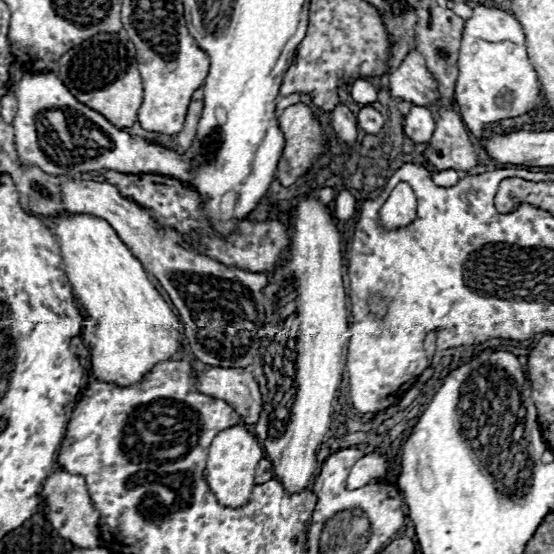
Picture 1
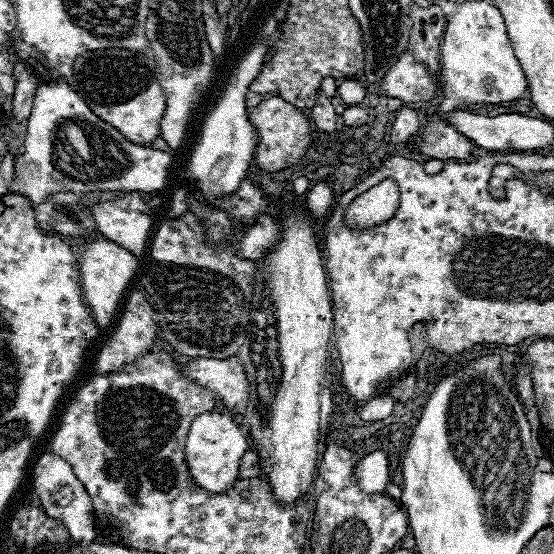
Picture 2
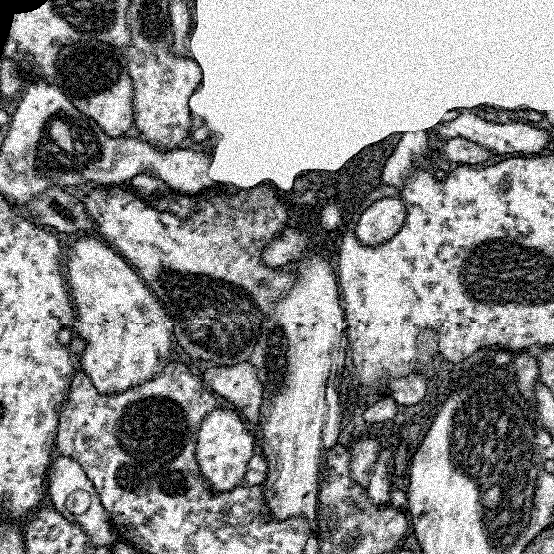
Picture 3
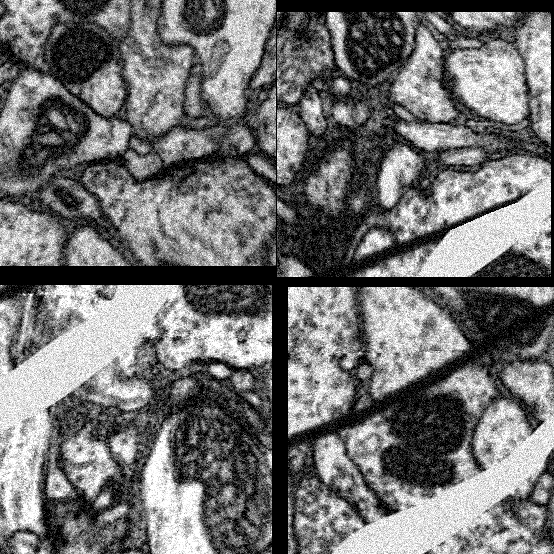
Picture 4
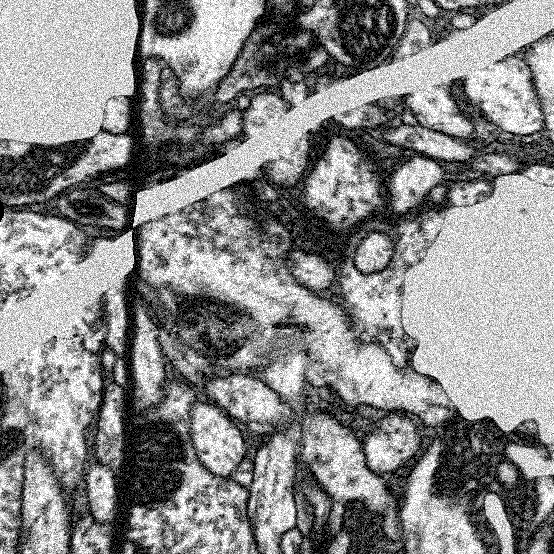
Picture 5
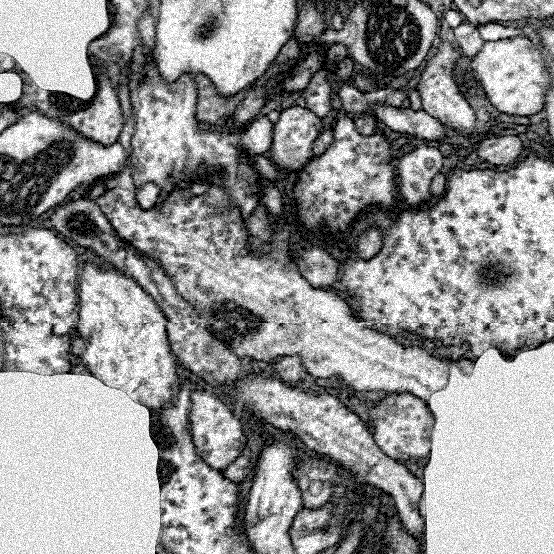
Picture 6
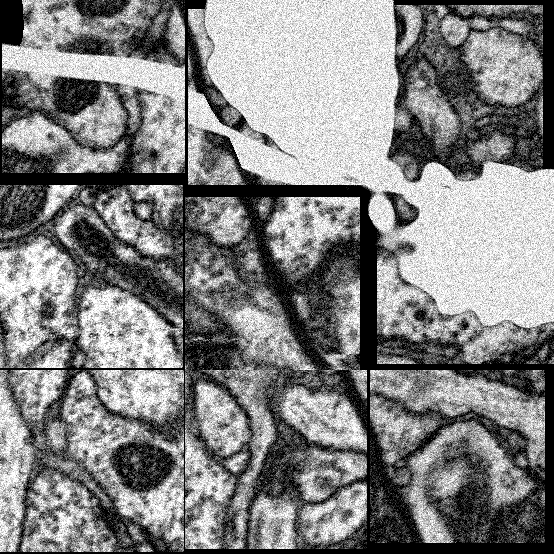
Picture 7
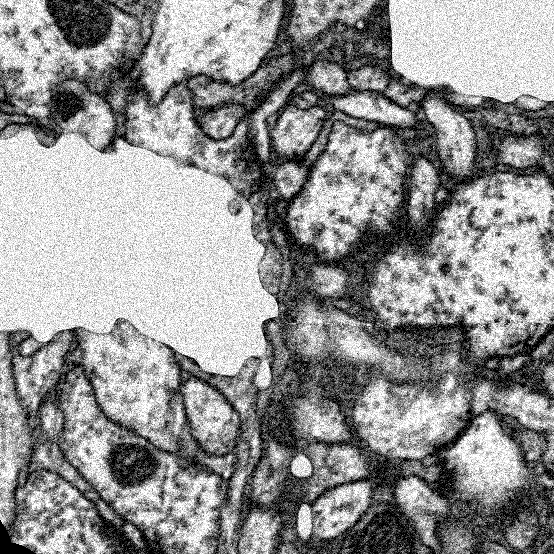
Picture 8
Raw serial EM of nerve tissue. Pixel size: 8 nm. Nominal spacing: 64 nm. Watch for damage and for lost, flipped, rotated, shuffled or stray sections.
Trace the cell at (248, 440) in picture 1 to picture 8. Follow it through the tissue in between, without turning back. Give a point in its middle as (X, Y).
(214, 423)

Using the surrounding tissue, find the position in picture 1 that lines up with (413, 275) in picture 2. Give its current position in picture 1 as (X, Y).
(426, 287)

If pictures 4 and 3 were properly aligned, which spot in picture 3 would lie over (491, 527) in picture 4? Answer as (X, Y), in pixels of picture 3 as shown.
(196, 507)

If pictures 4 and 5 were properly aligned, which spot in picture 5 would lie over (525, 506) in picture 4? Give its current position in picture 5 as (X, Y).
(234, 490)

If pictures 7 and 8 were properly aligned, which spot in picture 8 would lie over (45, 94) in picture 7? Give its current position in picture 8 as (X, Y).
(40, 98)

